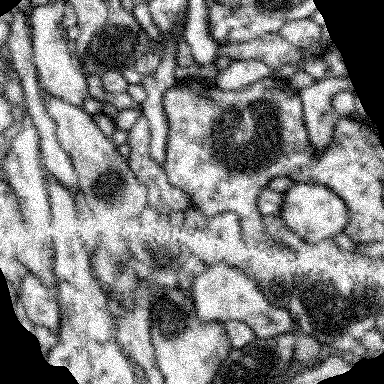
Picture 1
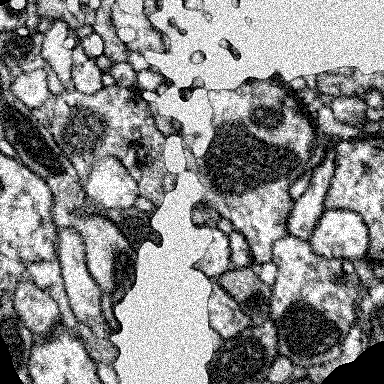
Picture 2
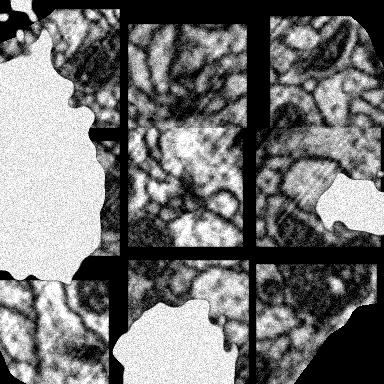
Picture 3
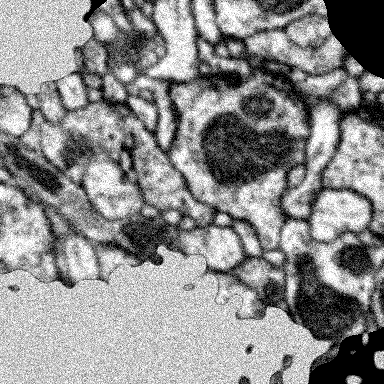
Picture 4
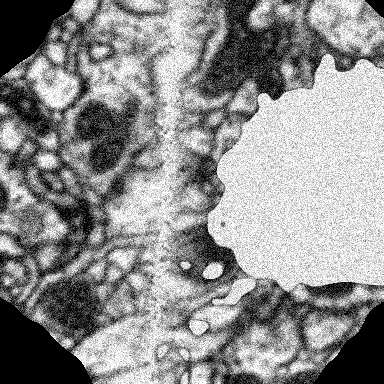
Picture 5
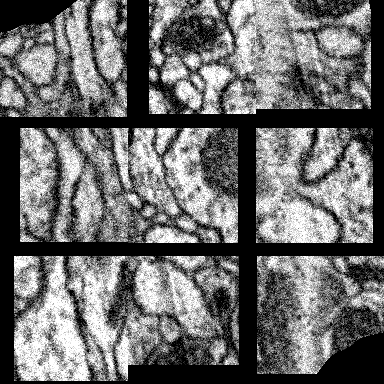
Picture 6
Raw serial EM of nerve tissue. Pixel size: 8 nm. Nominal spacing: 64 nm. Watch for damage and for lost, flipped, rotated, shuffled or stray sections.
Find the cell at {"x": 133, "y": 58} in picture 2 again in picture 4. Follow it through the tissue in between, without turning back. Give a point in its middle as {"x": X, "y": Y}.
{"x": 126, "y": 74}

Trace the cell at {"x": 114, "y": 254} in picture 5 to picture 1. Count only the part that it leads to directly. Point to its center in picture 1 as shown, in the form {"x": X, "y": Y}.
{"x": 125, "y": 119}

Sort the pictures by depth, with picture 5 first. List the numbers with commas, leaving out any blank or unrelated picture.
5, 3, 1, 6, 4, 2

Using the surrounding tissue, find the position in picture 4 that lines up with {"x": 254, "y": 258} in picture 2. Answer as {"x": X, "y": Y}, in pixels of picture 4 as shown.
{"x": 263, "y": 248}

